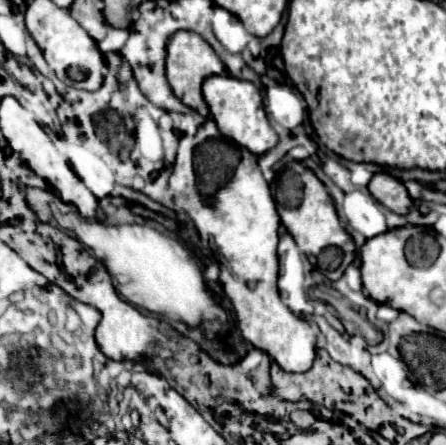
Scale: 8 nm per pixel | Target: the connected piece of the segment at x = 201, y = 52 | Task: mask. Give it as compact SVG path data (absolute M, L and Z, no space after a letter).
M177 31L167 45L167 79L173 89L173 93L191 109L201 113L203 117L209 117L209 107L201 95L201 85L207 77L211 75L221 75L225 73L225 67L217 53L211 49L211 45L201 37L191 31Z

